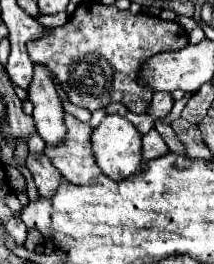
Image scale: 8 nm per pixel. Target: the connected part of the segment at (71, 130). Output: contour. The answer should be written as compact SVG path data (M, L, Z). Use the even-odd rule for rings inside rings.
M64 115L64 125L68 129L64 141L54 147L46 145L44 155L50 157L52 165L62 173L64 179L74 185L86 185L102 173L92 153L92 127L72 115Z

